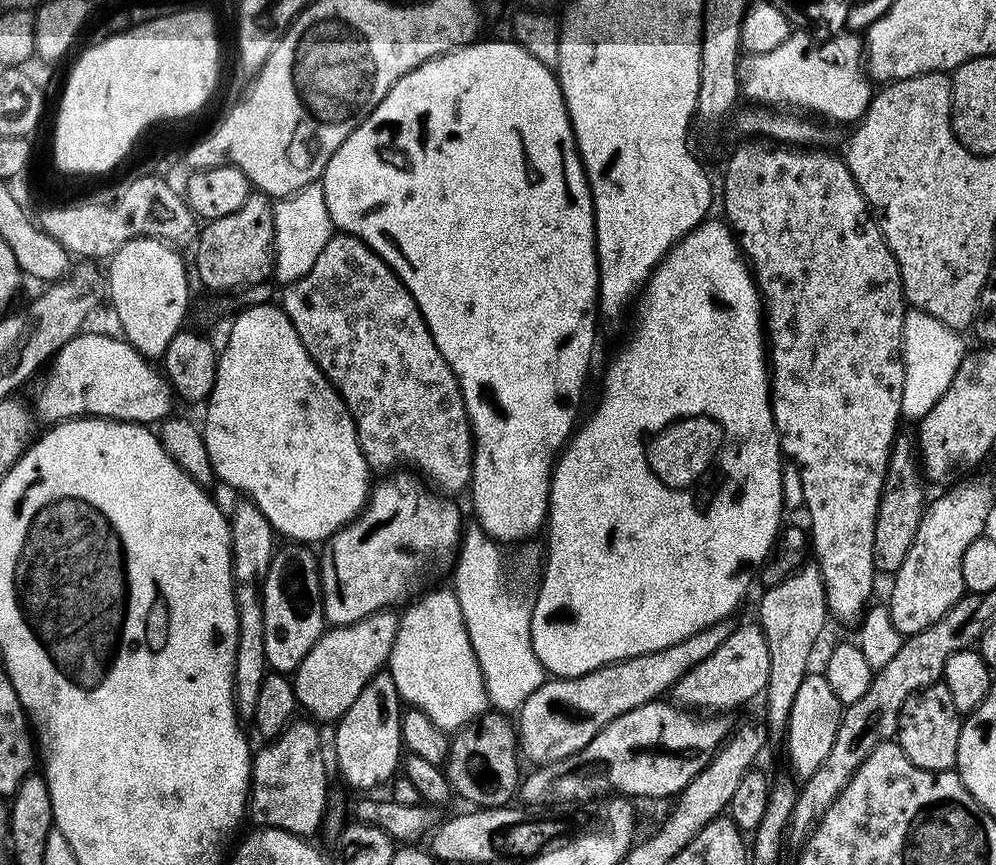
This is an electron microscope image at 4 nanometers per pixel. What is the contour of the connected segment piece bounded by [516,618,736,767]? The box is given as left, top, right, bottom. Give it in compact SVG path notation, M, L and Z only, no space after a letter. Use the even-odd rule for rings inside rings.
M733 619L721 620L660 651L608 664L586 675L547 679L517 713L521 757L535 767L542 767L579 753L612 720L667 695L690 669L714 654L735 627Z

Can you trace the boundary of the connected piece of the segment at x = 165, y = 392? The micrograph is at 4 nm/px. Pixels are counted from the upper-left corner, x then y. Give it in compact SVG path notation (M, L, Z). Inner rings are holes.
M81 331L79 335L66 342L50 360L48 373L36 388L34 412L45 420L45 425L58 424L62 420L77 418L99 418L118 420L121 424L155 425L163 421L173 411L174 391L159 367L153 366L137 348L127 340L116 336L103 336L100 332Z

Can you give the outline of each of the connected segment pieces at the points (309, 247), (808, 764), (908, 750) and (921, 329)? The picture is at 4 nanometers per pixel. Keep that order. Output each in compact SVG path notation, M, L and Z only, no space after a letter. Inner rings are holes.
M319 183L308 184L300 192L285 196L275 205L272 213L274 222L274 276L287 286L301 280L314 266L318 254L334 235L334 225L326 210L323 187Z
M822 674L805 676L802 686L798 686L798 694L794 694L794 706L788 719L788 760L800 778L807 778L826 762L826 754L830 754L830 746L834 746L834 738L838 734L838 726L842 715L842 705L834 690L830 690L830 682Z
M937 682L928 688L912 692L906 698L906 702L902 702L894 740L914 766L931 772L950 772L955 769L958 758L958 734L961 723L962 713L950 699L950 690L946 690L942 682Z
M909 311L904 318L902 359L904 362L904 389L902 390L901 413L912 422L927 414L951 384L966 353L964 340L959 331L947 328L938 318L925 312Z

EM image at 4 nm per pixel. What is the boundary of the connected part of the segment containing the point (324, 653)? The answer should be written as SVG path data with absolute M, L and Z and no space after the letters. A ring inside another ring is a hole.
M385 610L366 617L357 624L333 627L325 631L294 673L296 703L304 708L313 721L339 721L354 706L358 694L387 665L392 647L400 629L400 621L392 610Z

